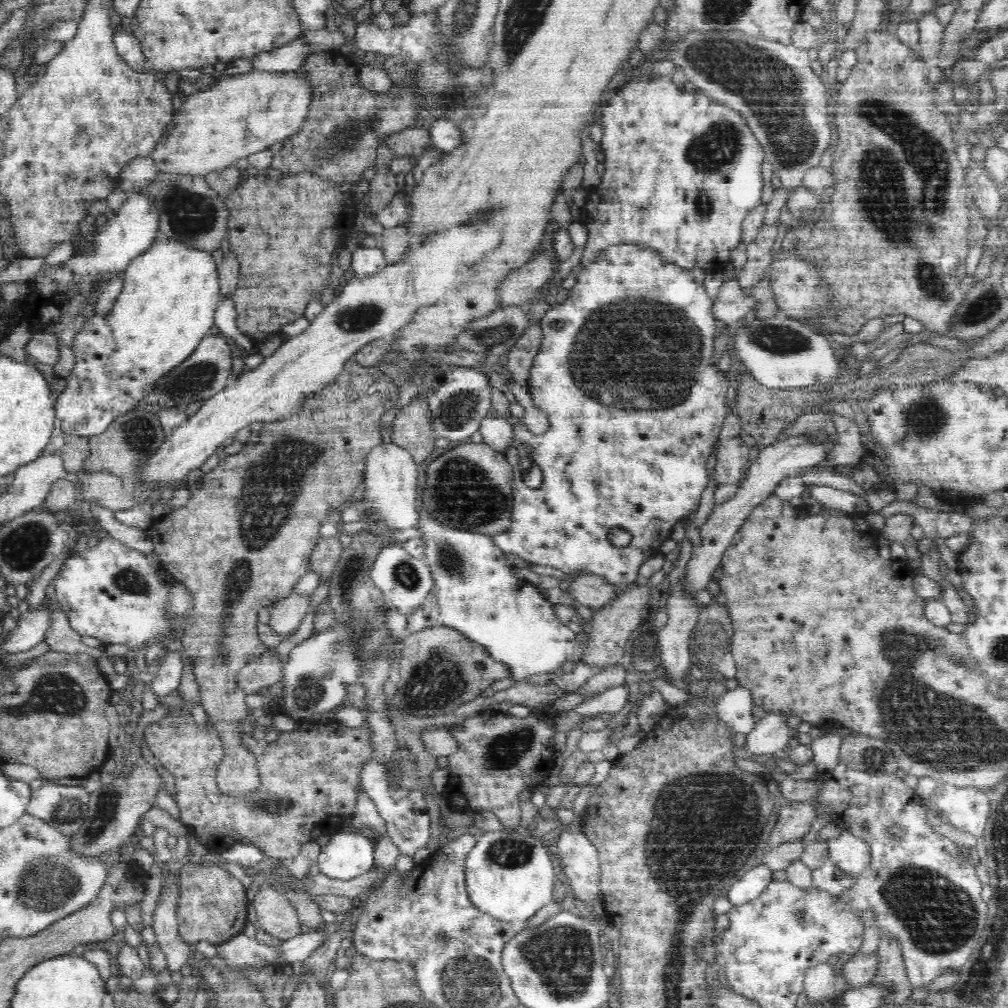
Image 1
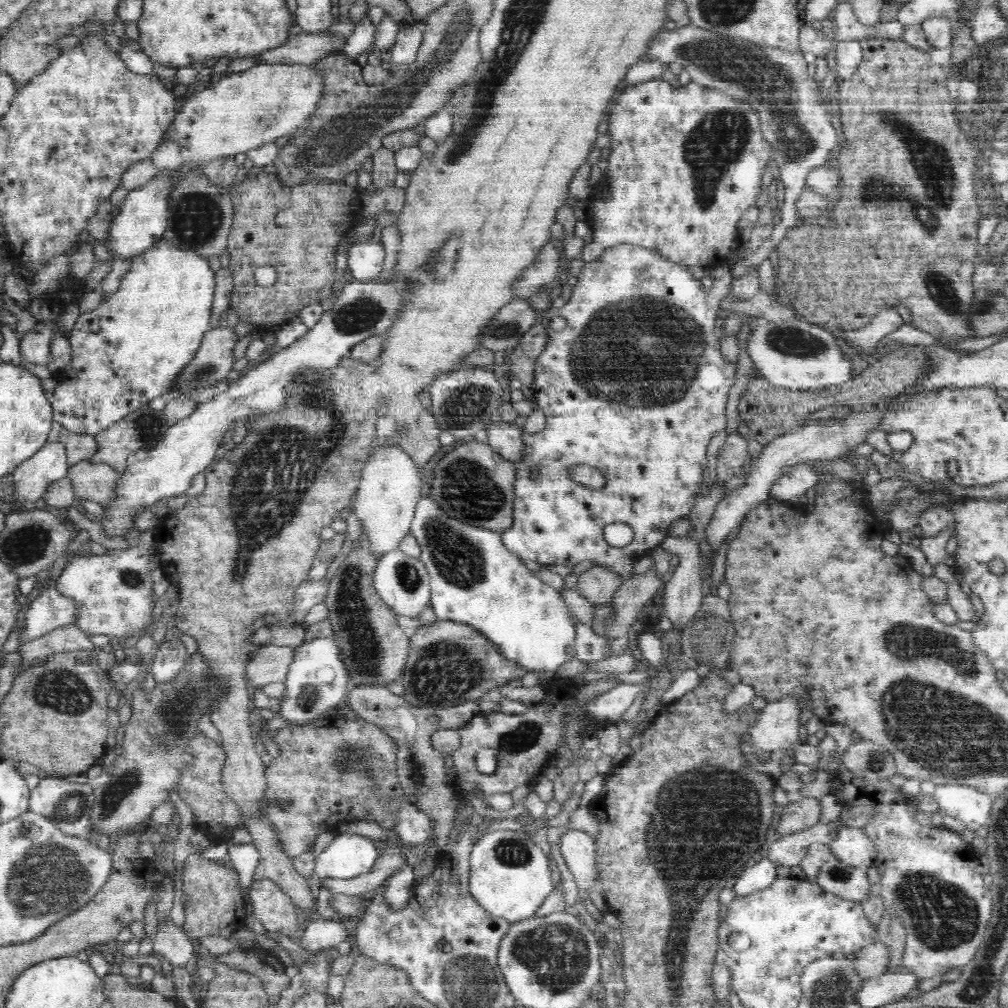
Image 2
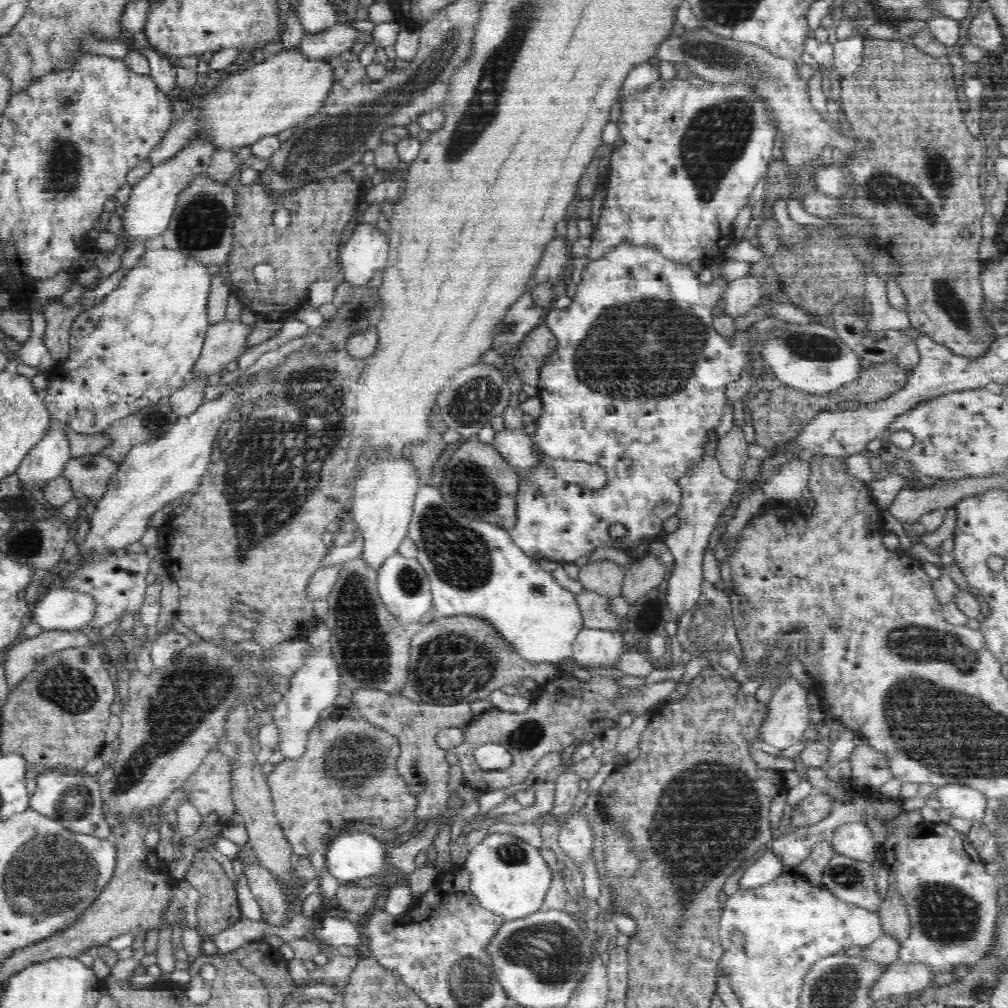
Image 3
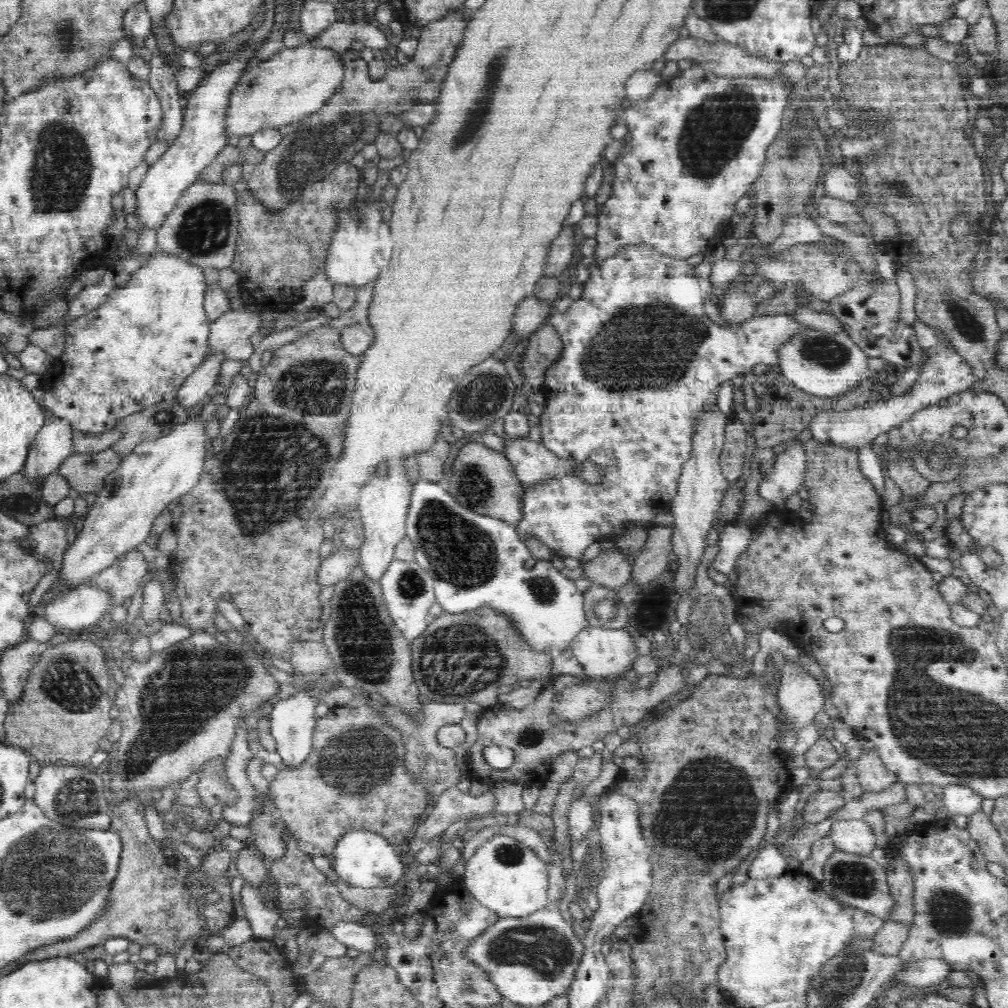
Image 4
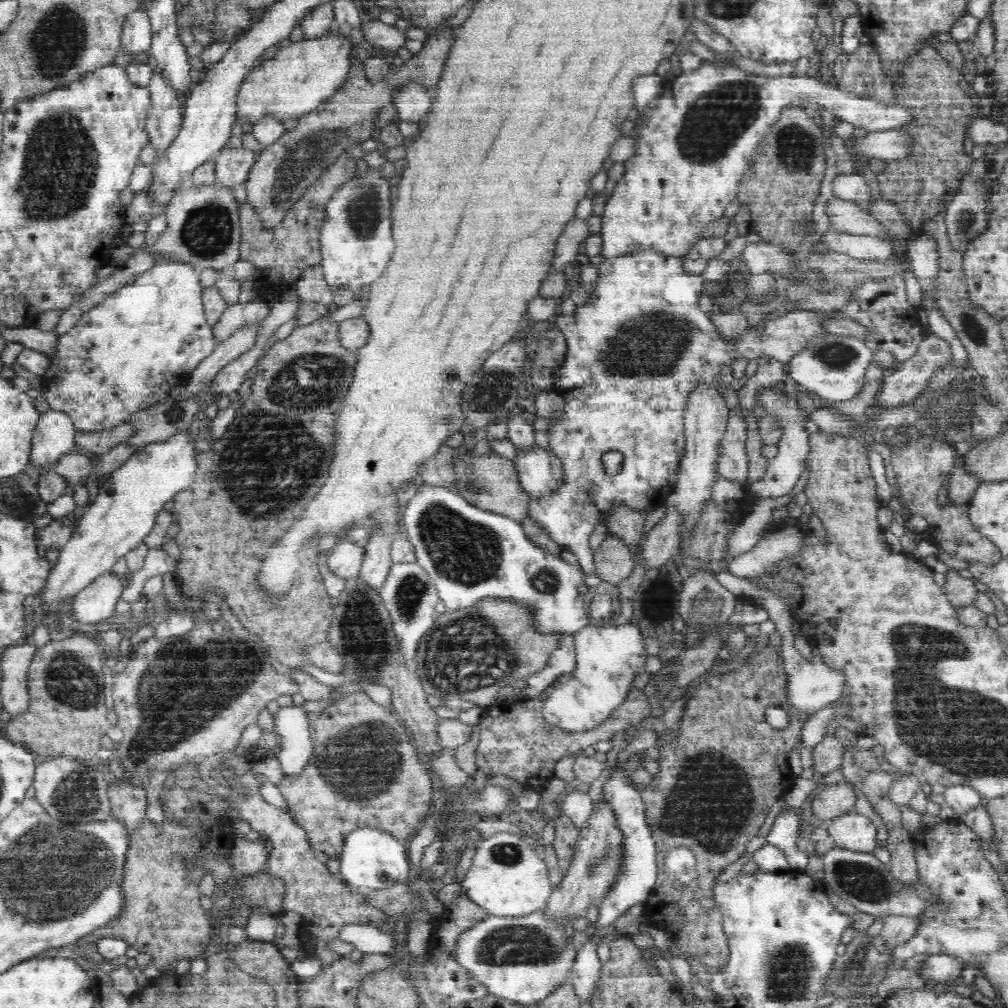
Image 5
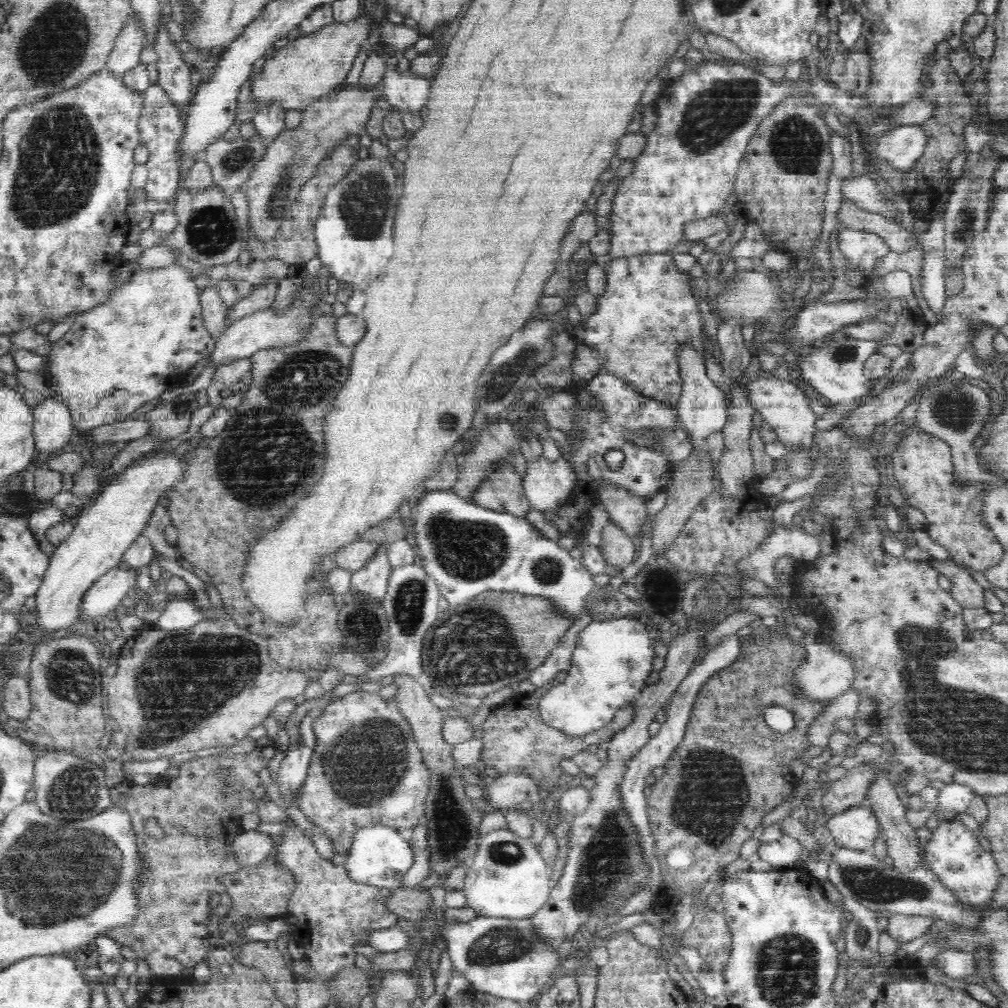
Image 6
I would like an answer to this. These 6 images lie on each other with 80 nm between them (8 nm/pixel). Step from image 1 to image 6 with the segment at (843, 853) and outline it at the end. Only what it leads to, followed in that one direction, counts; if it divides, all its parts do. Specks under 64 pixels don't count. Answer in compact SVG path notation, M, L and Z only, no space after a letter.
M864 803L853 805L844 812L831 815L827 821L828 830L834 836L835 843L839 847L852 850L870 850L880 832L879 820L875 813Z

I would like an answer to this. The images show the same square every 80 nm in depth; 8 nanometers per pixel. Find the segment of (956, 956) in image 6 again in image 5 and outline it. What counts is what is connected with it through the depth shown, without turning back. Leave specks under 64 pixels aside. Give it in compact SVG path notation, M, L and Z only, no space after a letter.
M934 954L926 957L919 974L925 983L950 982L959 978L964 968L963 962L954 954Z

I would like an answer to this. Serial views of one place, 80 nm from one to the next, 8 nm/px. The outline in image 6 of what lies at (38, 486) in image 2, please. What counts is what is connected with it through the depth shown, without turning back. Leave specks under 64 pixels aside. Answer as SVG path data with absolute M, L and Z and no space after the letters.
M47 398L32 408L33 435L40 454L56 454L68 446L72 438L73 420L69 408L55 398Z

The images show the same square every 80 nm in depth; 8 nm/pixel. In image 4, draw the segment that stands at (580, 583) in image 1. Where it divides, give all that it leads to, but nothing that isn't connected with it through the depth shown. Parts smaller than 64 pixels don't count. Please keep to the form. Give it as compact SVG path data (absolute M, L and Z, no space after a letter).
M621 549L600 552L595 558L583 563L578 574L588 578L592 584L600 584L618 591L631 577L632 564Z

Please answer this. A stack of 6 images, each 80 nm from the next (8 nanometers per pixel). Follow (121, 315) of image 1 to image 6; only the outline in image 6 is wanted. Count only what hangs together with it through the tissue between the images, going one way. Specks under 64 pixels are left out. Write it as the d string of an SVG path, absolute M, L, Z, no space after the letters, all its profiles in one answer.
M178 264L138 270L114 289L110 300L77 315L72 328L52 345L44 373L52 388L50 397L69 408L76 430L85 432L134 417L166 392L170 380L192 370L213 352L216 338L204 327L200 289L193 278Z

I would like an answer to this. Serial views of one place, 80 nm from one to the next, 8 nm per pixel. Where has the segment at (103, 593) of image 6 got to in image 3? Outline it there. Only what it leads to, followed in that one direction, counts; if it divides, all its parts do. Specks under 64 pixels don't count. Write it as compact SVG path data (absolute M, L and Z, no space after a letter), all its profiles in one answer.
M52 586L35 603L27 621L46 631L84 630L92 615L95 615L94 611L95 602L89 594Z

